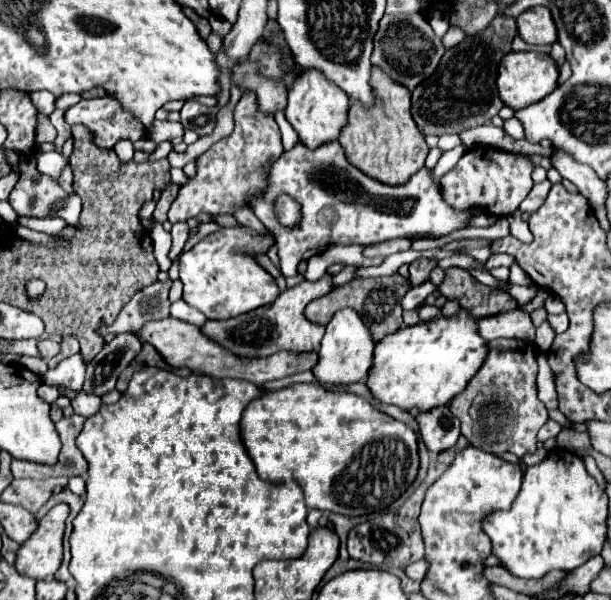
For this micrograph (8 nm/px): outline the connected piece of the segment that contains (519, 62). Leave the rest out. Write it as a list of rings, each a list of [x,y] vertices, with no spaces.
[[[511,52],[503,56],[503,62],[499,64],[499,74],[497,74],[497,90],[499,98],[503,100],[505,106],[513,110],[521,110],[533,102],[539,102],[547,94],[551,94],[557,86],[557,64],[543,52]]]

